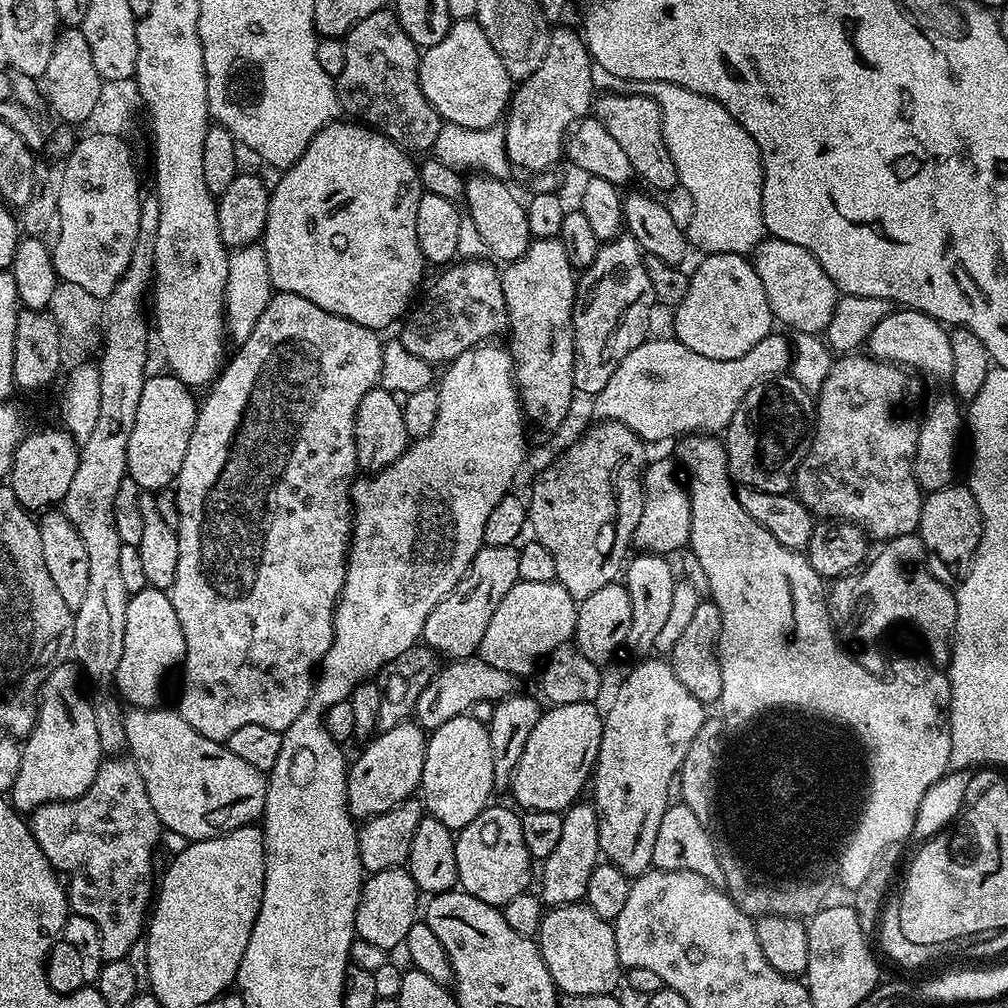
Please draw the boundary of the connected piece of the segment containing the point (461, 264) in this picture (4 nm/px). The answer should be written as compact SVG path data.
M484 258L461 259L441 272L444 273L429 286L428 293L419 297L420 305L418 300L415 307L403 317L398 332L402 346L406 346L410 354L418 354L418 358L433 366L447 365L475 344L496 338L508 326L501 273L495 263Z

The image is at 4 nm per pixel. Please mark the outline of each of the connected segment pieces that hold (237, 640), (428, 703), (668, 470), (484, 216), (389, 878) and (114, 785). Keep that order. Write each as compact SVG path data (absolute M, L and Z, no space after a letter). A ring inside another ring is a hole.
M276 292L266 310L262 310L262 318L258 318L258 323L254 326L254 334L246 338L235 349L236 353L231 353L230 359L223 365L222 371L215 380L212 381L207 389L208 397L201 399L198 404L196 421L194 422L194 434L190 434L190 446L186 446L186 458L182 458L182 470L176 476L174 487L176 490L176 501L178 502L178 522L176 523L176 537L178 538L178 574L174 574L174 582L170 589L174 614L178 614L178 626L182 626L182 638L184 639L184 681L180 684L180 705L178 711L198 734L202 734L211 740L227 742L230 734L234 730L239 730L242 726L267 726L268 729L283 734L285 730L302 714L302 710L312 699L312 686L314 683L314 673L319 669L320 661L323 660L326 650L330 648L330 642L334 638L334 614L336 613L336 601L340 599L340 591L346 578L346 566L348 565L348 545L352 535L354 523L354 509L352 506L352 486L358 476L358 465L356 462L356 435L354 434L354 422L358 414L358 402L366 398L366 394L371 388L377 387L380 371L382 370L382 354L384 344L380 340L381 333L375 328L358 326L358 322L350 322L338 314L330 314L322 310L322 306L314 306L306 298L298 294L289 292Z
M469 658L466 660L453 660L445 663L430 678L426 690L418 694L418 702L414 713L415 723L425 730L431 730L442 726L445 722L450 722L450 718L468 714L476 702L483 700L505 700L517 691L517 677L511 672L500 670L498 666L492 666L490 662L479 658Z
M675 459L656 460L647 465L642 477L642 518L632 535L632 543L640 552L653 552L655 556L667 557L668 552L687 549L690 538L690 500L682 480L676 477L678 464Z
M474 174L465 179L464 203L466 214L475 223L484 241L487 255L497 263L509 264L525 253L531 244L526 212L522 200L504 184L503 179L495 176ZM471 176L474 176L471 178Z
M407 867L387 868L371 873L360 887L360 901L356 911L356 935L385 950L399 949L410 926L417 923L416 896L418 889Z
M124 754L101 759L96 777L85 792L73 800L59 800L38 806L30 813L30 827L32 836L52 867L61 873L69 872L68 880L66 876L69 909L75 915L90 918L90 922L98 926L98 938L102 942L101 961L127 960L131 947L146 932L146 921L154 900L152 855L156 852L156 843L162 833L160 819L154 806L150 806L150 794L146 794L138 766Z

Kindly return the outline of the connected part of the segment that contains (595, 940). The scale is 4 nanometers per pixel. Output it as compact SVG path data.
M587 903L549 907L544 913L538 943L546 970L550 970L550 978L554 978L563 995L615 993L620 988L622 965L618 958L615 927L598 918Z

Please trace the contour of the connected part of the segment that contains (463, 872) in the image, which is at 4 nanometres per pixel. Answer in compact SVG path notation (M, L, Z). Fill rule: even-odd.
M489 806L470 822L470 826L459 829L456 838L456 865L458 884L463 891L487 904L503 906L514 898L514 894L529 891L534 880L534 861L526 850L522 838L520 816L508 808Z

